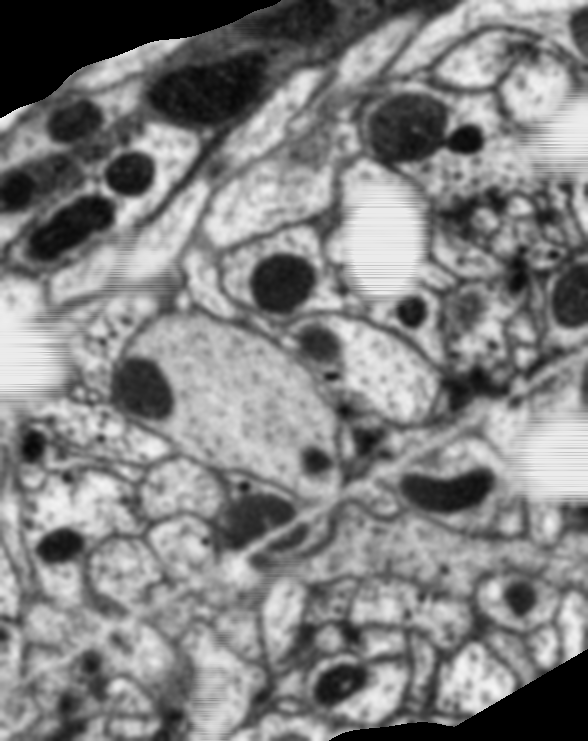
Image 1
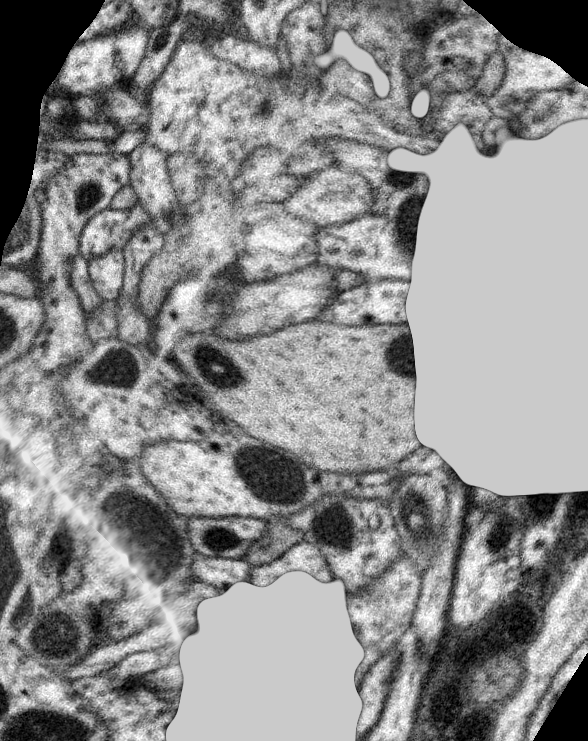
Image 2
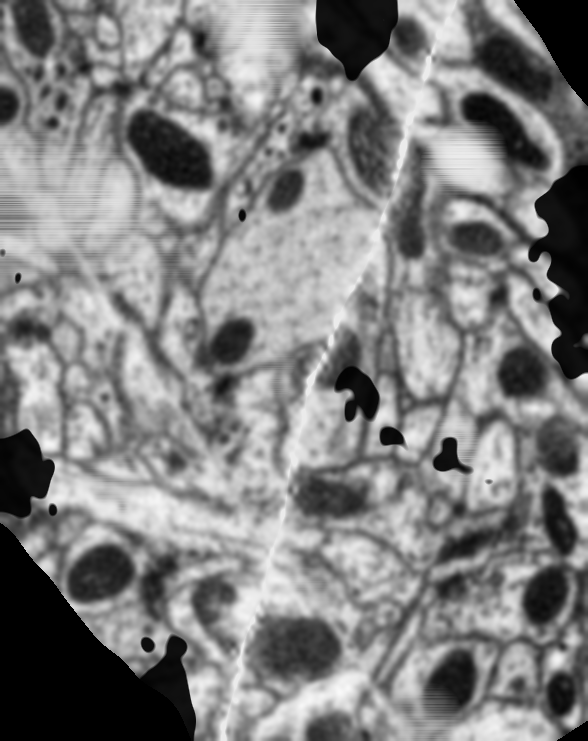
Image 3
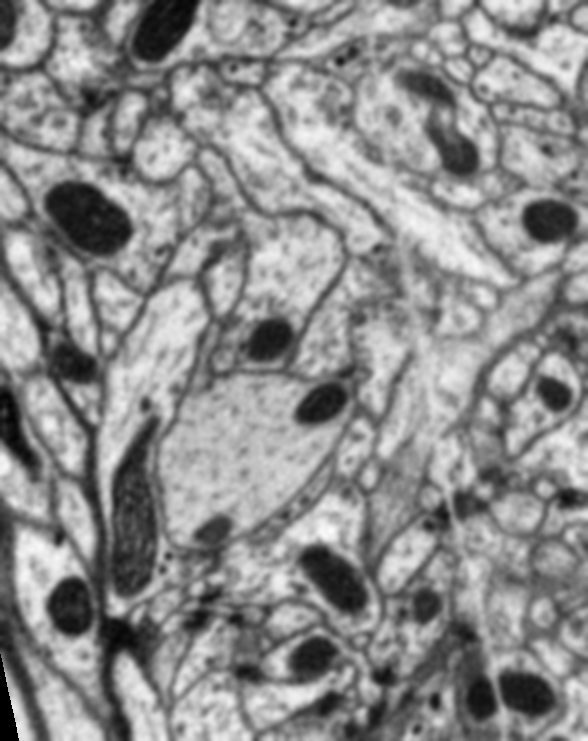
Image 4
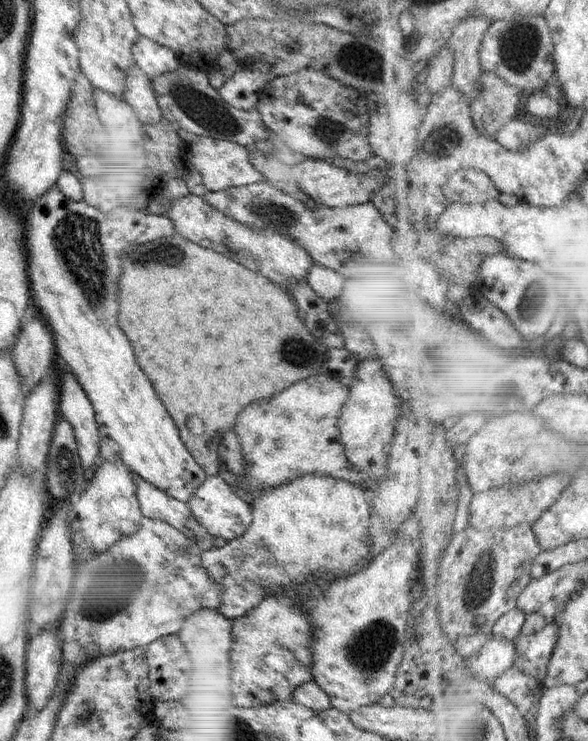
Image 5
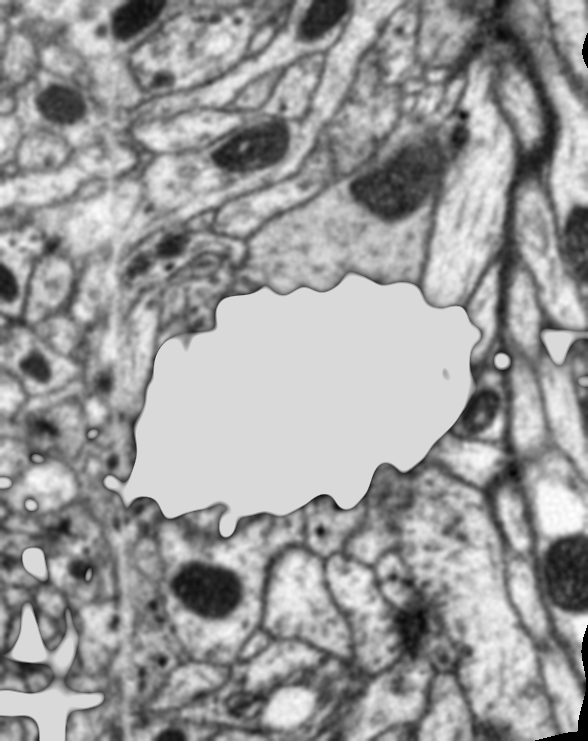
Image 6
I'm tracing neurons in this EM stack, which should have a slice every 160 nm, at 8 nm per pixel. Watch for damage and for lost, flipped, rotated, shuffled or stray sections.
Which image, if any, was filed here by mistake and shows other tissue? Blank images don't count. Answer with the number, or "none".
none

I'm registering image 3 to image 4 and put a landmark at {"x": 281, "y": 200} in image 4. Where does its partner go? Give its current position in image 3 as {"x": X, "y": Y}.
{"x": 375, "y": 481}

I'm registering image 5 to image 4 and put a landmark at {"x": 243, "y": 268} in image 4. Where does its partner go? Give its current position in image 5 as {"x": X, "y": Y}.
{"x": 257, "y": 516}

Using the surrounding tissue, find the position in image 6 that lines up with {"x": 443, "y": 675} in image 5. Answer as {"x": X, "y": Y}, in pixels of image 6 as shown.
{"x": 116, "y": 631}

